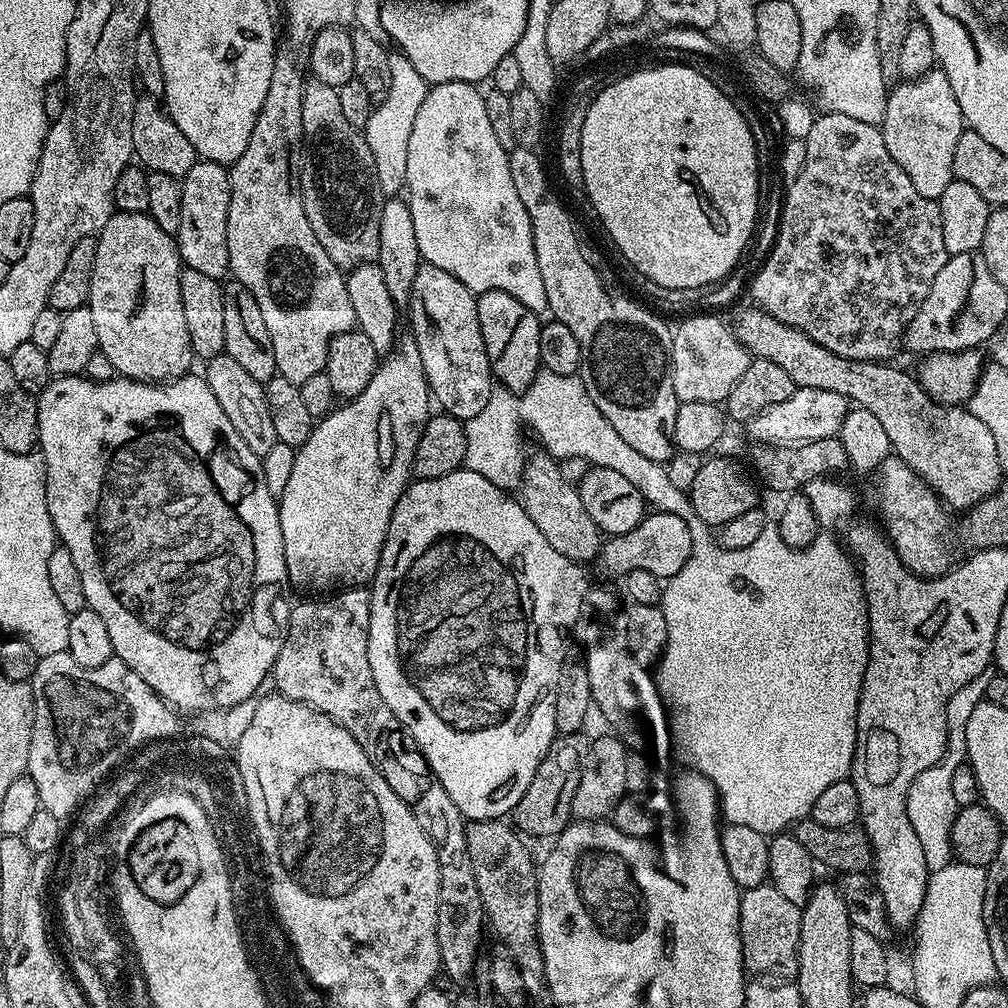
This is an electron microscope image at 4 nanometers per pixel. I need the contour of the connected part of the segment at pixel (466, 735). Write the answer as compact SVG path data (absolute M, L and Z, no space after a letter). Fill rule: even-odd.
M466 467L442 478L409 483L394 506L378 570L370 581L370 670L374 674L374 686L378 686L378 694L382 694L382 702L390 706L411 743L426 758L428 769L436 775L436 781L446 790L446 794L450 794L450 798L454 798L454 806L458 806L460 813L469 821L499 821L507 817L516 807L518 798L526 794L526 786L530 786L530 778L534 778L538 762L546 758L546 750L550 750L552 741L558 735L554 722L554 690L558 690L558 670L566 658L564 643L568 640L568 631L575 626L580 611L586 608L586 597L590 591L588 586L584 587L584 576L576 572L576 568L577 561L558 554L558 550L554 550L550 542L542 538L538 526L530 522L530 514L526 514L515 495L504 492L494 486L490 478L482 478L482 474L474 474Z

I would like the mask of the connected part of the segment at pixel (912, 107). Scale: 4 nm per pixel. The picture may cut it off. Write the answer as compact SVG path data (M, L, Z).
M927 72L917 80L897 83L889 91L882 125L886 150L890 150L890 158L906 170L906 178L914 182L914 190L918 190L922 198L939 201L942 190L950 186L954 179L954 150L965 130L962 106L958 106L954 86L950 86L950 78L946 78L944 72Z

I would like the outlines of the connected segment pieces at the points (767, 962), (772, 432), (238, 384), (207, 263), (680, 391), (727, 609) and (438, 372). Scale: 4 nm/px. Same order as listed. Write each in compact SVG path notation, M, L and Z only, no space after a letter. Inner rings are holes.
M771 882L743 889L740 898L740 941L749 973L773 982L792 982L799 976L798 946L802 934L801 905L789 902Z
M796 388L794 394L790 394L790 398L786 398L786 402L766 406L766 410L762 410L762 414L747 421L746 428L753 436L753 441L759 442L761 445L797 446L836 436L849 410L850 401L842 394L834 394L834 390Z
M223 354L207 361L203 367L204 381L210 386L214 398L218 398L222 410L226 410L226 418L230 418L234 430L242 434L242 442L246 442L246 446L250 446L250 450L254 450L258 457L270 454L270 449L278 441L274 434L274 421L270 418L270 406L266 402L264 384L250 378L250 374L246 374L246 369L239 362Z
M197 159L194 166L180 180L182 186L182 223L174 233L181 261L187 267L210 274L220 280L229 275L226 246L226 218L230 210L229 169L223 164ZM225 275L225 276L224 276Z
M688 314L680 325L672 328L670 367L674 394L681 404L686 402L710 402L723 405L728 399L734 382L746 374L750 354L738 342L735 331L719 320L716 314Z
M765 526L762 534L758 534L746 549L748 552L741 552L739 548L721 548L716 542L693 543L686 566L682 566L682 570L669 578L662 588L659 605L666 618L666 646L654 677L667 709L675 755L680 755L689 769L710 778L720 797L720 810L727 823L750 826L758 830L758 834L771 838L805 819L818 794L822 794L830 782L842 779L840 764L849 763L850 717L860 697L868 665L868 605L864 602L864 587L853 557L845 551L841 541L839 544L826 530L820 530L812 544L794 549L783 542L775 527Z
M421 263L418 274L414 274L412 296L406 305L408 316L412 319L410 330L418 342L418 354L422 354L422 366L428 379L431 399L441 404L443 411L456 420L467 422L486 406L494 387L492 367L486 358L486 346L482 342L482 330L478 326L478 306L476 296L454 274L438 270L438 266Z

